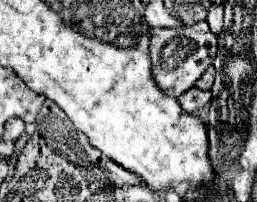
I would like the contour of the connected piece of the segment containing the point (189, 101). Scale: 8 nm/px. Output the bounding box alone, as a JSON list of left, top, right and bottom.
[178,88,212,112]

